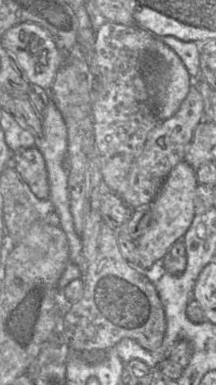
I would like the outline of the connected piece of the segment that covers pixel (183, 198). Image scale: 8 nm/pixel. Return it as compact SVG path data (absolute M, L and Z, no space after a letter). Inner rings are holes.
M180 161L170 171L157 196L150 203L152 213L150 226L137 239L138 268L140 270L156 272L169 248L177 240L182 240L195 216L194 195L197 185L195 170L186 161Z

